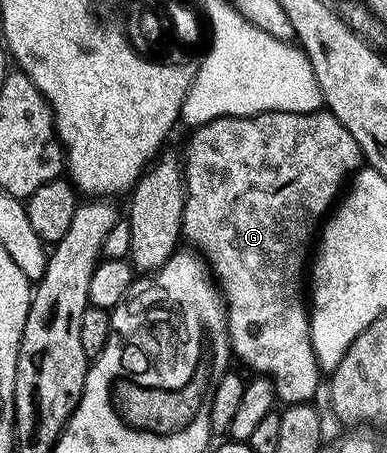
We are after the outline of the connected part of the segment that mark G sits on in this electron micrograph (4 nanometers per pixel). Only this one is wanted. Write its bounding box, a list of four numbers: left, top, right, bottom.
[181,111,363,406]

